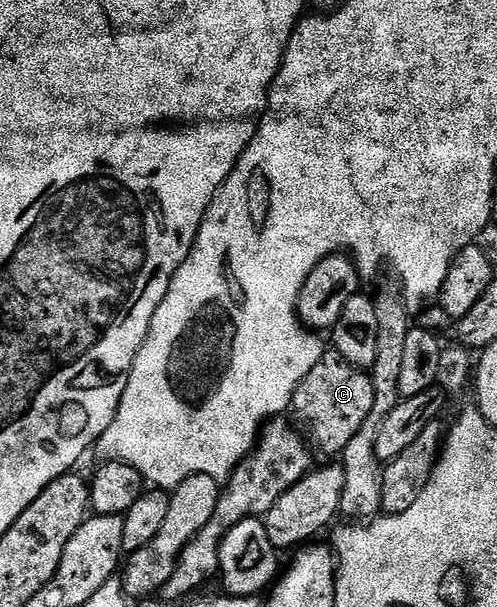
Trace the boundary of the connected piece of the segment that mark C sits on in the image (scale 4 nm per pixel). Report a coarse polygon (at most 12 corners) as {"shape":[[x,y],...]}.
{"shape":[[329,350],[293,391],[291,412],[333,458],[371,414],[364,368]]}

